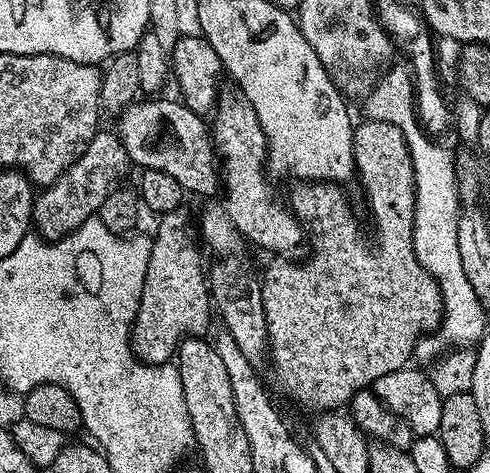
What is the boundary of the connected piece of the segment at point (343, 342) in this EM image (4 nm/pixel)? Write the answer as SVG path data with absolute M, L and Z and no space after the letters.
M363 119L361 121L362 125L359 123L354 130L354 171L356 173L357 179L360 181L362 179L362 188L366 191L366 204L370 207L370 216L374 219L374 244L369 244L368 241L362 237L362 228L358 225L358 220L354 217L354 212L350 209L350 204L346 201L346 196L341 192L339 185L334 182L298 182L295 183L295 188L290 192L290 200L288 199L289 211L297 214L299 217L304 218L304 228L308 233L308 240L310 236L310 257L307 258L303 264L293 264L292 261L286 260L290 258L274 258L270 264L270 269L266 272L266 277L261 277L260 283L262 285L262 301L264 302L264 318L266 319L266 326L268 328L268 338L270 339L270 346L268 349L268 360L272 365L274 363L274 376L278 379L278 384L299 404L302 408L315 408L315 413L321 414L327 410L338 410L342 407L349 405L352 397L357 394L360 390L365 388L370 388L376 382L376 378L382 377L384 374L392 374L392 370L400 370L401 368L407 367L411 363L410 355L413 357L415 355L416 349L423 339L424 331L422 332L422 327L426 323L434 324L433 326L441 325L442 323L442 295L438 289L438 283L434 281L432 276L428 274L428 270L424 270L424 266L420 266L420 262L416 258L416 252L414 250L414 167L412 166L412 158L410 157L410 151L406 145L406 139L404 134L400 134L400 130L396 126L392 126L388 122L380 122L379 120L368 120Z

